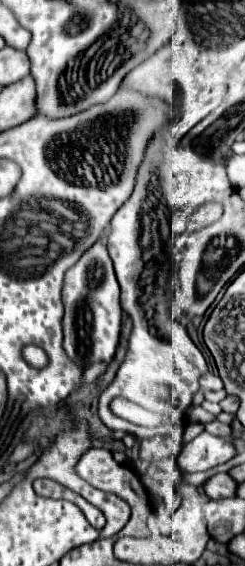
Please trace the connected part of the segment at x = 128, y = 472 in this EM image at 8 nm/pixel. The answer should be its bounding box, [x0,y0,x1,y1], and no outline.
[76,449,152,537]

